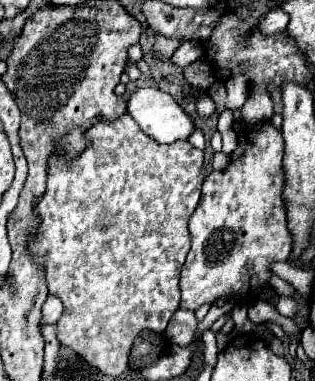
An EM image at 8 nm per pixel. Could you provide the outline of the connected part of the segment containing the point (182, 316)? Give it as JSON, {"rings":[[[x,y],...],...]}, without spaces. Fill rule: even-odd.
{"rings":[[[178,309],[178,311],[172,315],[172,319],[170,319],[170,323],[168,323],[164,335],[166,335],[166,339],[170,341],[170,345],[188,347],[188,345],[192,343],[192,339],[194,339],[196,325],[198,325],[198,321],[196,321],[196,317],[194,317],[192,311],[182,311],[182,309]]]}

